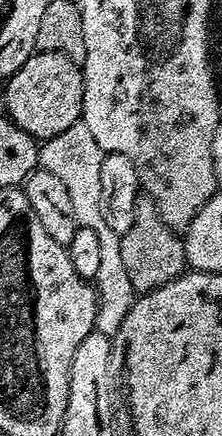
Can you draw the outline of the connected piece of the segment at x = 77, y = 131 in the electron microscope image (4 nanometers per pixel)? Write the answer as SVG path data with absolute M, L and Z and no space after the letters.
M80 120L75 124L71 124L71 128L67 128L67 132L59 132L59 136L51 136L44 139L39 146L40 165L46 170L55 172L55 176L59 176L59 180L63 180L63 185L67 187L67 193L71 196L71 204L75 207L78 226L95 228L99 232L99 248L102 249L103 261L99 264L99 272L95 279L98 301L97 325L95 329L110 336L117 336L122 333L127 320L127 312L131 312L135 301L135 291L131 284L131 275L127 272L127 264L123 264L121 235L116 234L109 227L103 212L103 160L105 156L106 151L99 148L99 140L95 140L95 135L91 132L91 128L87 128L87 124Z

